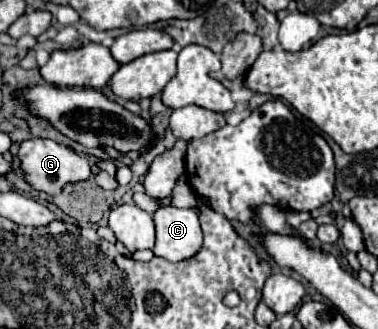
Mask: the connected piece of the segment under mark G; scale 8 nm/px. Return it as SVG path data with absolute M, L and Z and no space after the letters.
M33 137L21 143L19 153L17 153L21 171L25 175L25 181L43 193L49 195L59 195L63 191L63 187L71 181L85 181L91 177L91 165L87 159L79 157L77 153L73 153L71 148L65 147L53 141L53 139L41 139L41 137Z

